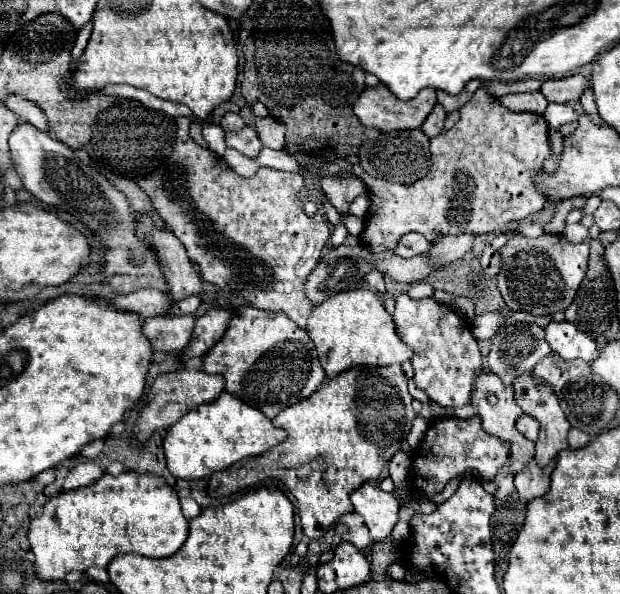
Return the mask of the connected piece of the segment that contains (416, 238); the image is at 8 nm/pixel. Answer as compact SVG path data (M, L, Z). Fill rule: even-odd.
M407 233L399 239L397 247L393 249L399 257L415 257L421 253L427 253L431 249L431 241L427 241L423 235L419 233Z

